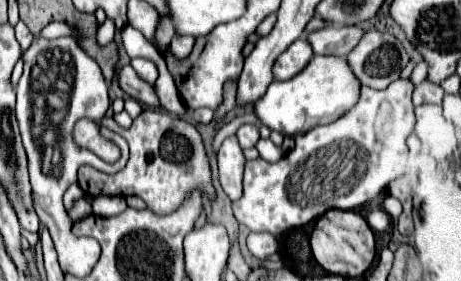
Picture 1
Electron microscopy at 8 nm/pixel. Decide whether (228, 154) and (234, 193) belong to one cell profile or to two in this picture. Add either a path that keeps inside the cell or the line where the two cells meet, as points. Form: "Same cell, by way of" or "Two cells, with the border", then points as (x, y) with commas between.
Same cell, by way of (229, 174)

